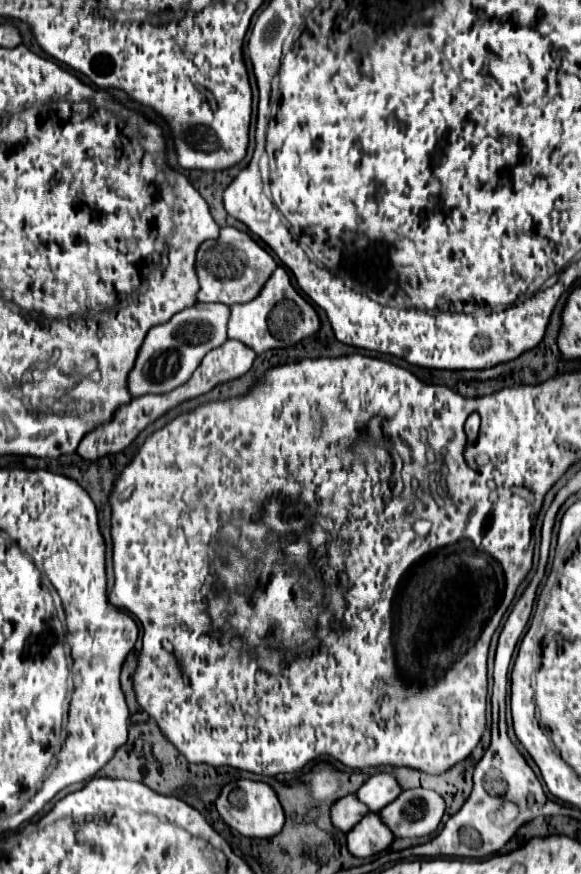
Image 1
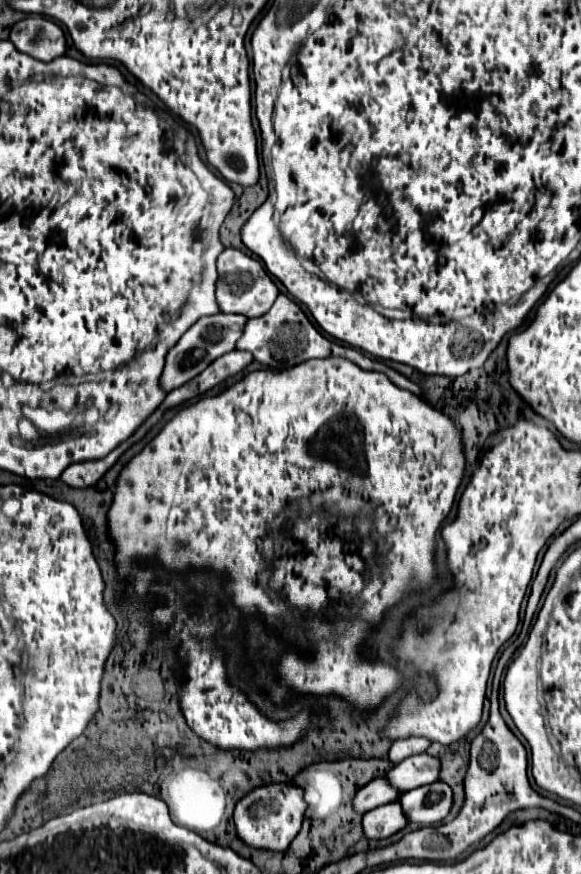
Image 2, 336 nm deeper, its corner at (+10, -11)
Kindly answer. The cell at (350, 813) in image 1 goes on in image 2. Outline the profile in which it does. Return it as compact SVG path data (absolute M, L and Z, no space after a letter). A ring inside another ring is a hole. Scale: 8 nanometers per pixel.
M375 777L365 787L361 787L355 795L353 807L359 813L367 813L375 807L381 807L385 803L393 803L401 797L401 791L397 791L387 777Z

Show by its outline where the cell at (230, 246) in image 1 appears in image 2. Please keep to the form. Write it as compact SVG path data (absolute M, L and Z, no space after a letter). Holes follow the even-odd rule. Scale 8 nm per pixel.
M225 249L217 259L217 303L223 313L241 313L245 317L261 317L275 303L279 289L263 269L263 265L239 249Z

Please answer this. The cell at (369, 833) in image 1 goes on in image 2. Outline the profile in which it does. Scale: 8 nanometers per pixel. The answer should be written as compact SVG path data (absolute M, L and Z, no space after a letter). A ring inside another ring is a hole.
M393 801L363 815L363 831L367 839L387 839L401 831L409 821L401 811L401 803Z

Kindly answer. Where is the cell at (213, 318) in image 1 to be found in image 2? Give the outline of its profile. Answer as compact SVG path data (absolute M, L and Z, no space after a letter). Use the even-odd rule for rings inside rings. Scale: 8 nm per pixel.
M217 313L211 317L201 317L191 329L187 329L187 333L179 339L179 343L169 351L167 361L165 361L165 369L161 375L161 387L165 391L173 391L173 389L181 387L183 383L187 383L189 379L193 379L195 375L199 375L217 357L233 351L237 339L241 337L241 333L245 329L245 323L247 323L245 315Z

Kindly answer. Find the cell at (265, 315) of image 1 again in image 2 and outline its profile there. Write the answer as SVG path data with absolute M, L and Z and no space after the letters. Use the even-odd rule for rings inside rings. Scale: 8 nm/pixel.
M279 295L277 301L273 303L271 311L265 313L263 317L257 317L257 319L249 319L247 325L245 325L245 331L241 335L241 339L237 341L237 349L243 349L243 351L251 351L253 357L261 363L261 365L267 365L271 369L285 369L285 367L295 367L303 361L309 361L309 359L315 359L315 357L345 357L349 361L353 361L355 365L359 365L361 369L367 369L367 371L381 371L385 373L397 387L403 387L403 389L409 389L411 393L417 393L421 395L421 387L415 385L413 381L409 381L407 377L403 377L401 373L397 373L395 369L387 367L385 363L377 361L377 359L371 359L363 353L355 353L353 347L347 347L347 345L341 345L333 339L327 339L325 335L321 335L313 323L307 319L307 315L303 313L303 309L287 295Z

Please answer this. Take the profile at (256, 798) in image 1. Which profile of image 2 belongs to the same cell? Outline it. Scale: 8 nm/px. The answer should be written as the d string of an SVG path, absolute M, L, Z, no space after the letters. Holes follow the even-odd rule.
M275 783L275 785L257 787L235 805L235 813L233 813L235 831L237 837L253 849L285 851L291 845L291 841L297 837L305 811L307 811L307 803L303 799L301 787L293 783L283 783L283 785Z

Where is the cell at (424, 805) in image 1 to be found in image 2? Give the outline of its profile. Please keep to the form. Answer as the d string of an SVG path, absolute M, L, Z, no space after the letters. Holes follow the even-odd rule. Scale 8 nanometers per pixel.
M437 781L403 793L399 801L411 823L431 825L443 821L451 811L453 789L445 781Z

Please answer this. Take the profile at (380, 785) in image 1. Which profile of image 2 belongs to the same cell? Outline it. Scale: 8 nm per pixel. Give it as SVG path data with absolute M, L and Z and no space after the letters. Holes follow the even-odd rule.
M421 753L403 759L387 773L387 777L393 787L405 793L415 787L435 783L439 779L439 769L441 769L441 761L437 757L429 753Z

